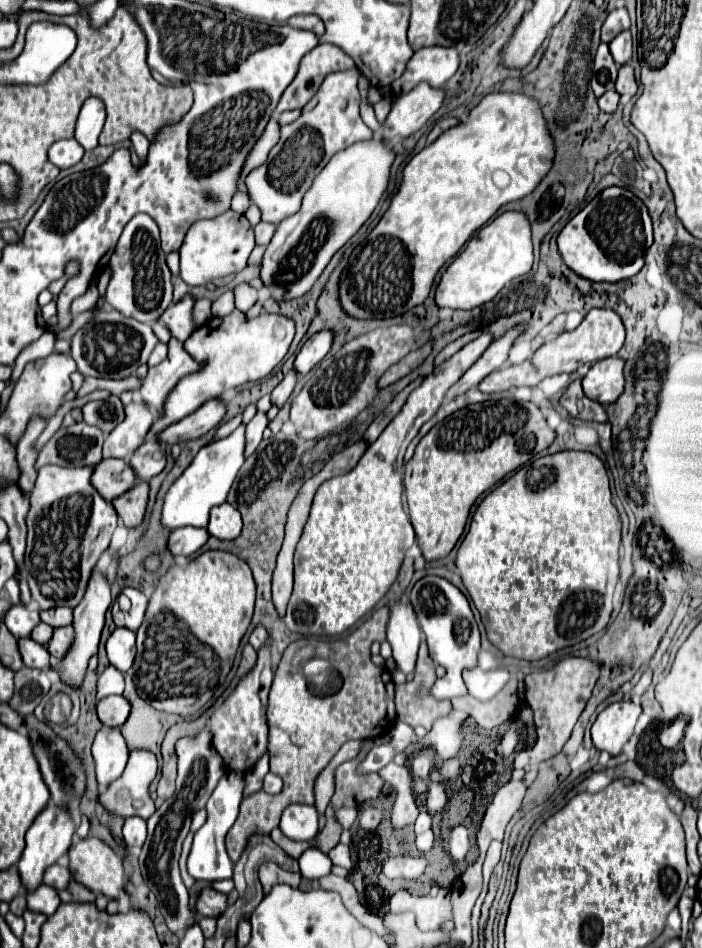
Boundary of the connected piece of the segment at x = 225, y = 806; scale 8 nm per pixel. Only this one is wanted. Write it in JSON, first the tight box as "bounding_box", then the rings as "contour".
{"bounding_box":[187,772,245,880],"contour":[[[225,772],[223,778],[219,780],[217,788],[213,790],[209,802],[207,802],[207,822],[203,824],[201,830],[195,832],[191,854],[187,858],[187,870],[193,878],[203,880],[203,878],[231,878],[233,876],[233,862],[229,860],[225,852],[225,836],[235,822],[239,814],[239,804],[241,804],[241,792],[245,788],[245,776],[239,772]]]}

